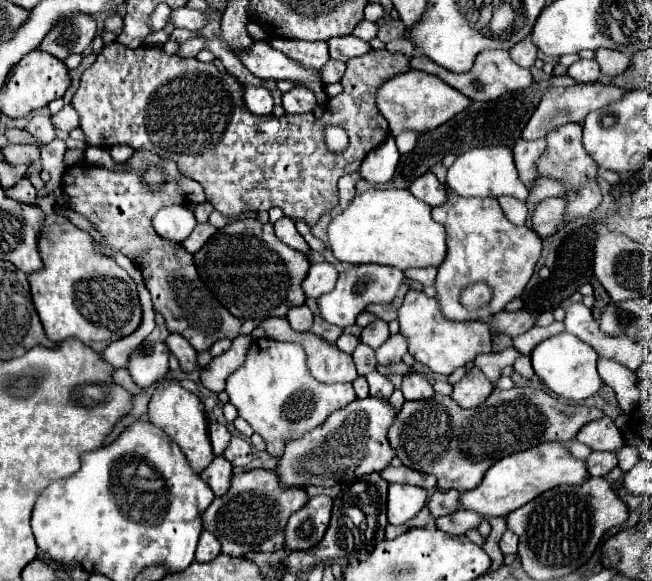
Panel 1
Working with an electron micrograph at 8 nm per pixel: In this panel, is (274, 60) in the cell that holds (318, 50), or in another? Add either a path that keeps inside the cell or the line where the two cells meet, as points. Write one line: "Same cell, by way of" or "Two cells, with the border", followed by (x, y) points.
Two cells, with the border (268, 40), (274, 49), (284, 53), (289, 60), (296, 61), (297, 64), (302, 65), (306, 69), (319, 71)

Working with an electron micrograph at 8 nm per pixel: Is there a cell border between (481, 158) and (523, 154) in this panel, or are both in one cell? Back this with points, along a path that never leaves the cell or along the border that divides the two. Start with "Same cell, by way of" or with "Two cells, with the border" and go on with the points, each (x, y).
Two cells, with the border (512, 149), (515, 166), (518, 170), (518, 175), (520, 176), (520, 179), (524, 182), (524, 185), (526, 185), (527, 188), (529, 188)

